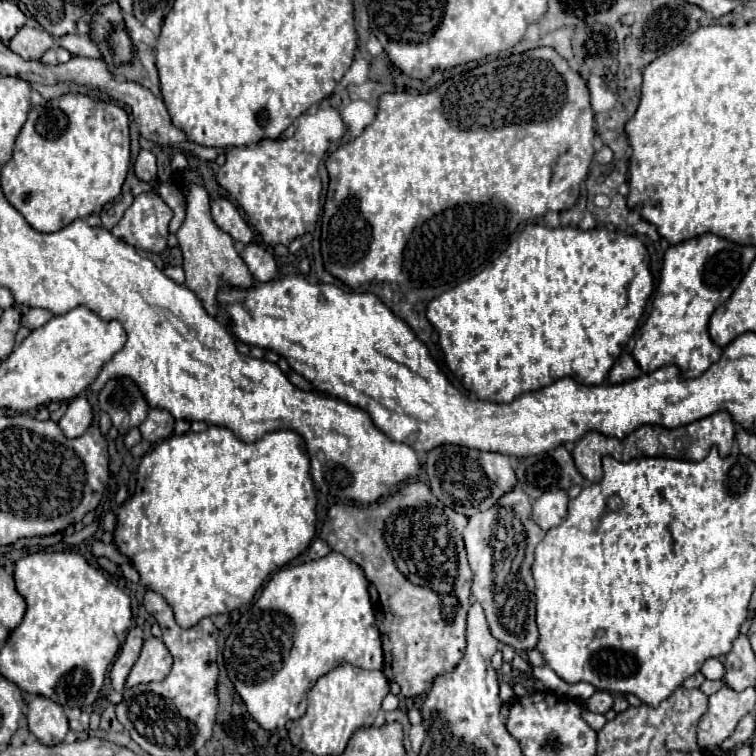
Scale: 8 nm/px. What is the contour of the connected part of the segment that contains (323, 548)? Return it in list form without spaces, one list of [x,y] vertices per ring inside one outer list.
[[[315,539],[313,543],[311,543],[311,547],[309,547],[309,557],[311,559],[319,559],[319,557],[325,557],[327,553],[329,553],[331,549],[329,549],[329,545],[323,541],[323,539]]]

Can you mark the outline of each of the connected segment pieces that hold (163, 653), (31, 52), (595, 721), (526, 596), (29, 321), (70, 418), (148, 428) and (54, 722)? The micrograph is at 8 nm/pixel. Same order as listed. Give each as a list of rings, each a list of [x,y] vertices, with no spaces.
[[[147,639],[137,663],[133,665],[125,687],[135,687],[141,683],[151,683],[151,681],[163,681],[169,671],[171,671],[171,653],[163,645],[161,639]]]
[[[25,25],[19,29],[19,33],[9,41],[9,49],[17,55],[21,55],[25,61],[39,61],[39,57],[49,51],[55,45],[55,39],[43,31],[43,29],[33,29]]]
[[[583,709],[583,719],[595,729],[595,731],[601,731],[603,729],[603,725],[607,723],[607,719],[605,719],[605,715],[599,715],[599,713],[591,713],[591,711],[587,711],[587,709]]]
[[[521,487],[505,493],[495,507],[469,519],[463,539],[473,571],[473,595],[483,605],[493,637],[527,651],[537,645],[539,633],[535,625],[535,585],[531,575],[533,549],[545,537],[545,531],[531,521],[531,499]]]
[[[29,309],[21,315],[21,325],[25,325],[27,329],[33,331],[33,329],[45,325],[51,317],[53,317],[53,313],[47,309]]]
[[[77,397],[69,403],[65,415],[59,421],[59,427],[69,439],[73,439],[73,437],[81,437],[91,423],[93,423],[93,409],[89,401],[85,397]]]
[[[149,409],[149,415],[139,425],[139,431],[143,439],[147,439],[149,443],[159,443],[173,435],[173,425],[175,425],[175,419],[171,417],[171,413],[163,409]]]
[[[33,697],[27,709],[31,709],[31,717],[27,711],[29,731],[43,745],[53,747],[65,739],[65,735],[69,731],[69,723],[67,723],[67,717],[65,717],[61,705],[57,705],[55,701],[51,701],[47,697]]]

